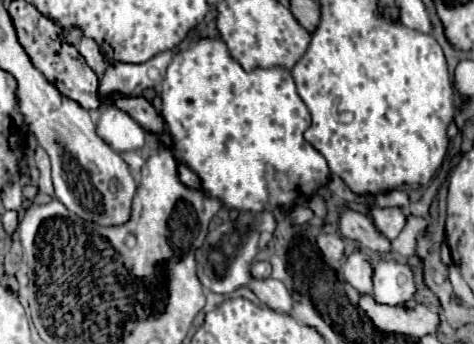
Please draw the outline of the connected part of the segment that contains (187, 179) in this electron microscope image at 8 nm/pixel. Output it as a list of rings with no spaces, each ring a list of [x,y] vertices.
[[[179,163],[179,181],[185,185],[185,187],[191,187],[191,189],[201,189],[201,183],[199,183],[199,177],[183,163]]]

